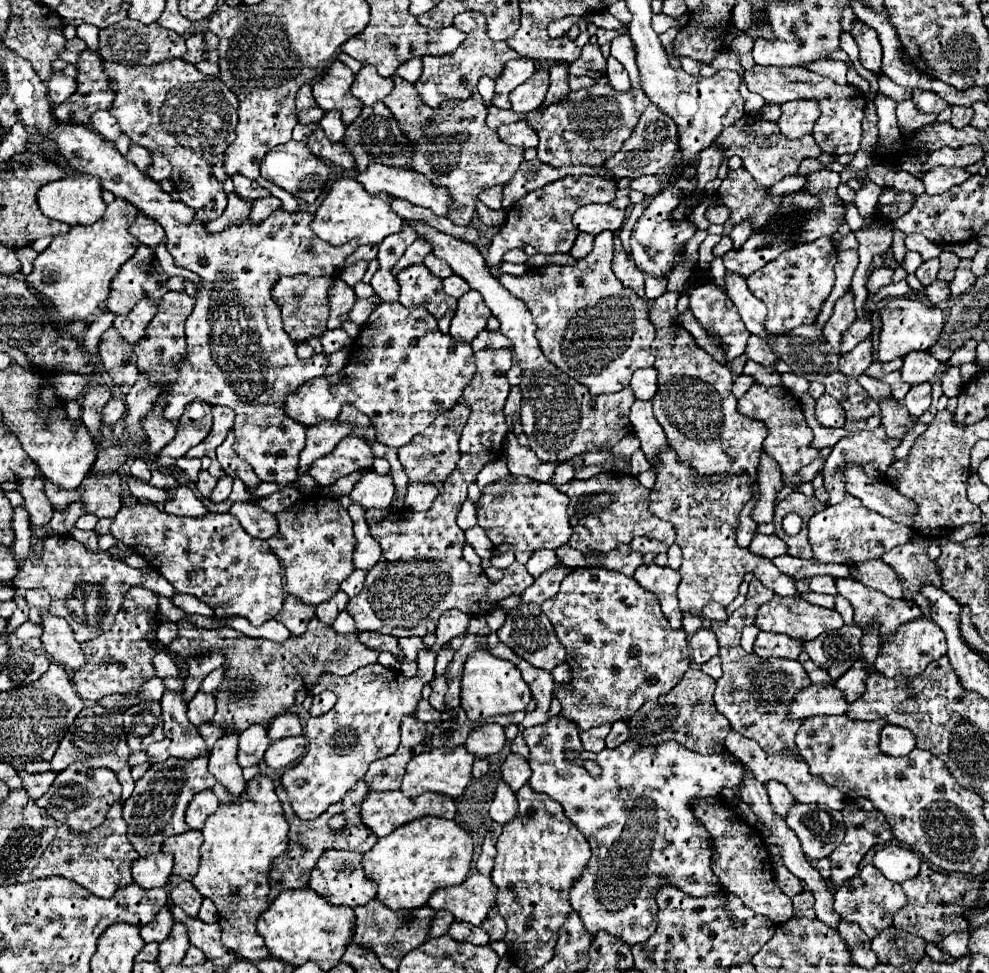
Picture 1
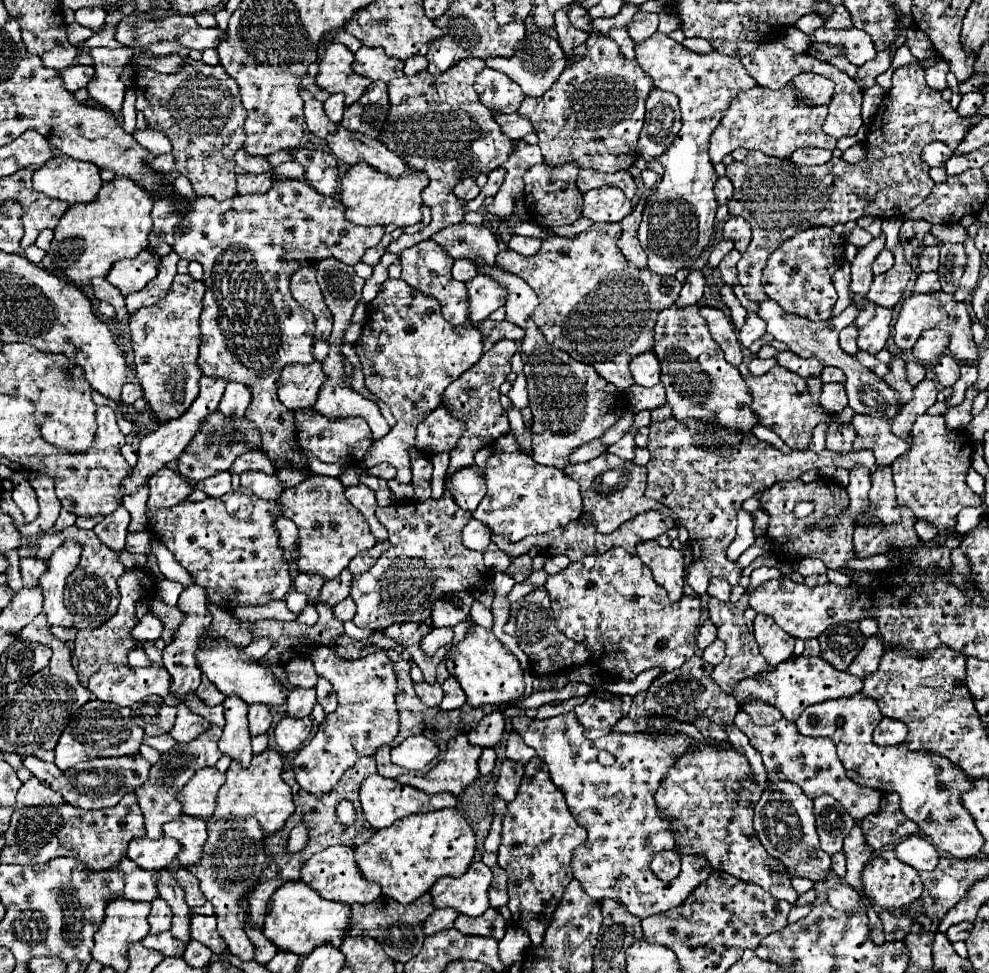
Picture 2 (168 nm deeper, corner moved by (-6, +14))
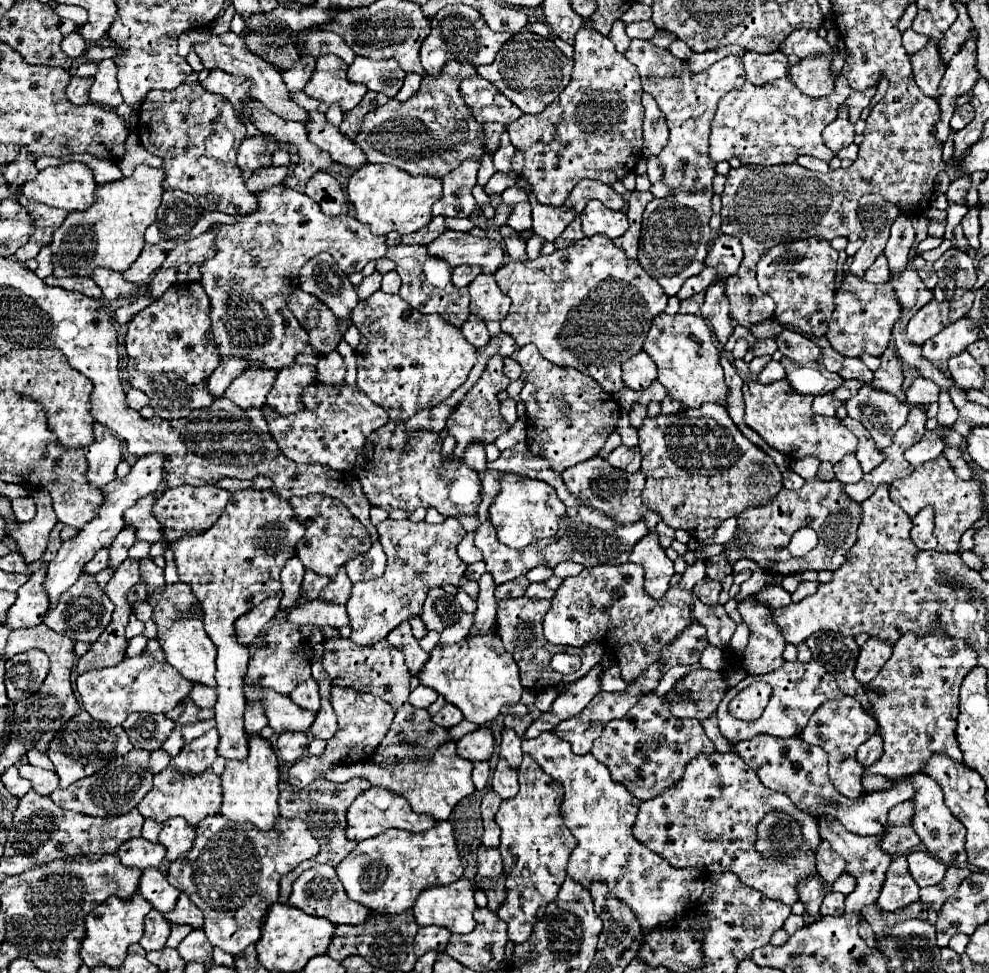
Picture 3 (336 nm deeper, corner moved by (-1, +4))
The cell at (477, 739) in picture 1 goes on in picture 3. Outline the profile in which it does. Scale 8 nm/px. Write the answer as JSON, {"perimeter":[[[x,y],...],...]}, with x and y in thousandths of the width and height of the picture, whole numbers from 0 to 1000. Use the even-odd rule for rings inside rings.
{"perimeter":[[[486,747],[462,762],[462,776],[474,782],[492,782],[498,776],[501,762],[494,747]]]}

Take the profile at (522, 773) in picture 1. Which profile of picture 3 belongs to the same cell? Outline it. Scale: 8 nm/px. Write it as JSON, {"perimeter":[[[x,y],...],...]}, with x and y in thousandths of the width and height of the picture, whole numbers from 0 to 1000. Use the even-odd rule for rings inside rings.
{"perimeter":[[[511,749],[509,751],[509,760],[507,760],[507,778],[519,788],[525,790],[527,786],[527,757],[523,757],[523,753],[519,749]]]}

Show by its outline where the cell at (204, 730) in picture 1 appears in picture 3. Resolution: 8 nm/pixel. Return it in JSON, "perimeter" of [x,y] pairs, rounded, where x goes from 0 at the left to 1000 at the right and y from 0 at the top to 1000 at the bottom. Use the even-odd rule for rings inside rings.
{"perimeter":[[[187,716],[185,720],[181,720],[181,725],[177,729],[173,729],[169,733],[171,739],[175,739],[181,745],[189,745],[189,743],[199,743],[199,741],[207,741],[207,739],[215,739],[217,733],[213,729],[201,729],[191,716]]]}

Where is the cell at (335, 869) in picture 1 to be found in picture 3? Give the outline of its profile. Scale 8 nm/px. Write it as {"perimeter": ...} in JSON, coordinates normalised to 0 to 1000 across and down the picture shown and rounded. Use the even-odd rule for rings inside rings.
{"perimeter":[[[321,889],[321,891],[314,891],[308,897],[304,897],[300,901],[300,905],[296,908],[292,930],[302,932],[302,934],[310,936],[312,940],[329,942],[329,945],[333,945],[339,951],[347,951],[347,949],[349,951],[365,951],[371,945],[371,940],[373,940],[371,932],[367,932],[365,928],[355,926],[351,922],[345,905],[339,899],[339,891],[335,891],[335,889]]]}

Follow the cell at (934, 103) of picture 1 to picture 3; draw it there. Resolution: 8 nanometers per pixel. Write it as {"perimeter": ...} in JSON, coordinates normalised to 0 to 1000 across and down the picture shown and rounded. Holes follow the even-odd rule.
{"perimeter":[[[939,44],[935,52],[931,52],[929,57],[921,57],[921,67],[929,91],[939,100],[949,102],[949,87],[956,75],[956,65],[949,57],[949,50],[943,48],[943,44]]]}

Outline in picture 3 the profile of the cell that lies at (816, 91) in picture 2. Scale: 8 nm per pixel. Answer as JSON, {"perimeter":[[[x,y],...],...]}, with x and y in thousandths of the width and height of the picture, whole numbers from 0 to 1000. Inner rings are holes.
{"perimeter":[[[822,57],[812,61],[808,67],[798,71],[800,83],[806,91],[818,100],[836,100],[842,96],[842,77],[840,63],[832,57]]]}

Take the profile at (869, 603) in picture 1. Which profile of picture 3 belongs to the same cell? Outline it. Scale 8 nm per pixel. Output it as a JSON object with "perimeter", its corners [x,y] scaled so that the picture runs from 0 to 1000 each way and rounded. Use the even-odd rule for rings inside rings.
{"perimeter":[[[826,490],[818,492],[812,503],[808,505],[800,505],[800,503],[790,503],[786,507],[786,511],[771,521],[757,521],[753,523],[747,531],[747,542],[745,546],[755,546],[759,550],[759,556],[745,564],[739,562],[739,558],[735,558],[733,562],[733,570],[739,579],[743,579],[749,572],[761,575],[765,577],[765,581],[776,587],[776,589],[786,589],[786,591],[798,591],[798,589],[808,589],[808,587],[844,587],[848,585],[854,575],[858,564],[865,558],[865,546],[869,542],[869,533],[871,533],[871,519],[862,513],[858,513],[852,505],[850,505],[850,496],[848,494],[828,494]],[[816,531],[820,531],[820,542],[826,546],[828,550],[828,560],[818,566],[812,572],[802,572],[796,566],[798,554],[800,550],[810,544],[816,535]]]}

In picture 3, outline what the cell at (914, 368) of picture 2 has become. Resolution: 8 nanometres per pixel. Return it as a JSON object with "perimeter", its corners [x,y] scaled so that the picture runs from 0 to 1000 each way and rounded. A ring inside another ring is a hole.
{"perimeter":[[[927,387],[917,398],[915,406],[917,406],[917,414],[921,414],[921,416],[939,416],[939,414],[945,414],[947,412],[949,400],[939,390]]]}

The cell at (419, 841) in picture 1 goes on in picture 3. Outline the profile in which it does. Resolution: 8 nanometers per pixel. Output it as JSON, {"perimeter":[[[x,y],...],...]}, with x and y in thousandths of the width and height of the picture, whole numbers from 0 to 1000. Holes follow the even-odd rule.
{"perimeter":[[[444,844],[430,856],[393,852],[377,862],[363,864],[355,879],[351,879],[341,891],[341,901],[353,924],[393,940],[403,940],[416,934],[428,914],[438,910],[454,910],[466,899],[468,887],[454,844]]]}

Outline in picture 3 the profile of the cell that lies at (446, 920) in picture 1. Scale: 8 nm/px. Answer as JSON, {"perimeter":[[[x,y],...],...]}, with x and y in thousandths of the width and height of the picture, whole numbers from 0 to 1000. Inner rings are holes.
{"perimeter":[[[444,951],[424,953],[422,963],[420,963],[420,982],[426,984],[434,975],[448,977],[450,971],[454,969],[454,963],[456,963],[456,959],[450,953],[444,953]]]}

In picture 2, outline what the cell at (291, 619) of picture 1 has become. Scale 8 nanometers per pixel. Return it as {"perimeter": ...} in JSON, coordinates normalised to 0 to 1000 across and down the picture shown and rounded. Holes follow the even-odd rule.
{"perimeter":[[[301,589],[301,593],[297,595],[297,605],[303,609],[311,612],[311,618],[317,620],[317,616],[322,614],[324,605],[326,605],[328,595],[322,591],[311,591],[311,589]]]}

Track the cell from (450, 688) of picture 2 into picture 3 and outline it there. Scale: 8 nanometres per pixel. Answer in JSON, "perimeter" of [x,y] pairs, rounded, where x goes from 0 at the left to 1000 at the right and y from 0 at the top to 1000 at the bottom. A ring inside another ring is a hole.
{"perimeter":[[[452,723],[442,735],[438,735],[438,741],[440,741],[442,745],[446,745],[446,747],[460,747],[466,739],[468,739],[466,731],[462,731],[462,727],[458,727],[458,725],[454,725],[454,723]]]}

